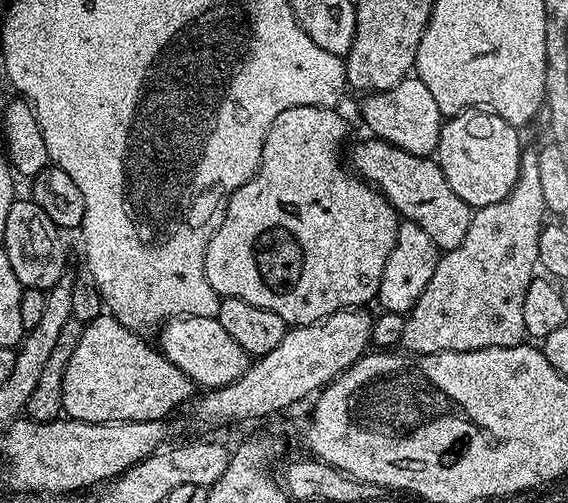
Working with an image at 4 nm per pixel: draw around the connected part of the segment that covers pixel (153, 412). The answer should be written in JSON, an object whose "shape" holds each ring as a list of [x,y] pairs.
{"shape":[[[102,314],[84,325],[82,338],[78,338],[78,346],[74,346],[74,354],[70,354],[70,362],[66,362],[66,374],[62,374],[62,406],[63,415],[70,420],[81,420],[91,424],[106,422],[150,422],[151,420],[169,419],[175,408],[189,403],[194,396],[194,385],[174,362],[164,357],[159,347],[151,348],[144,341],[143,335],[122,326],[111,314]]]}

